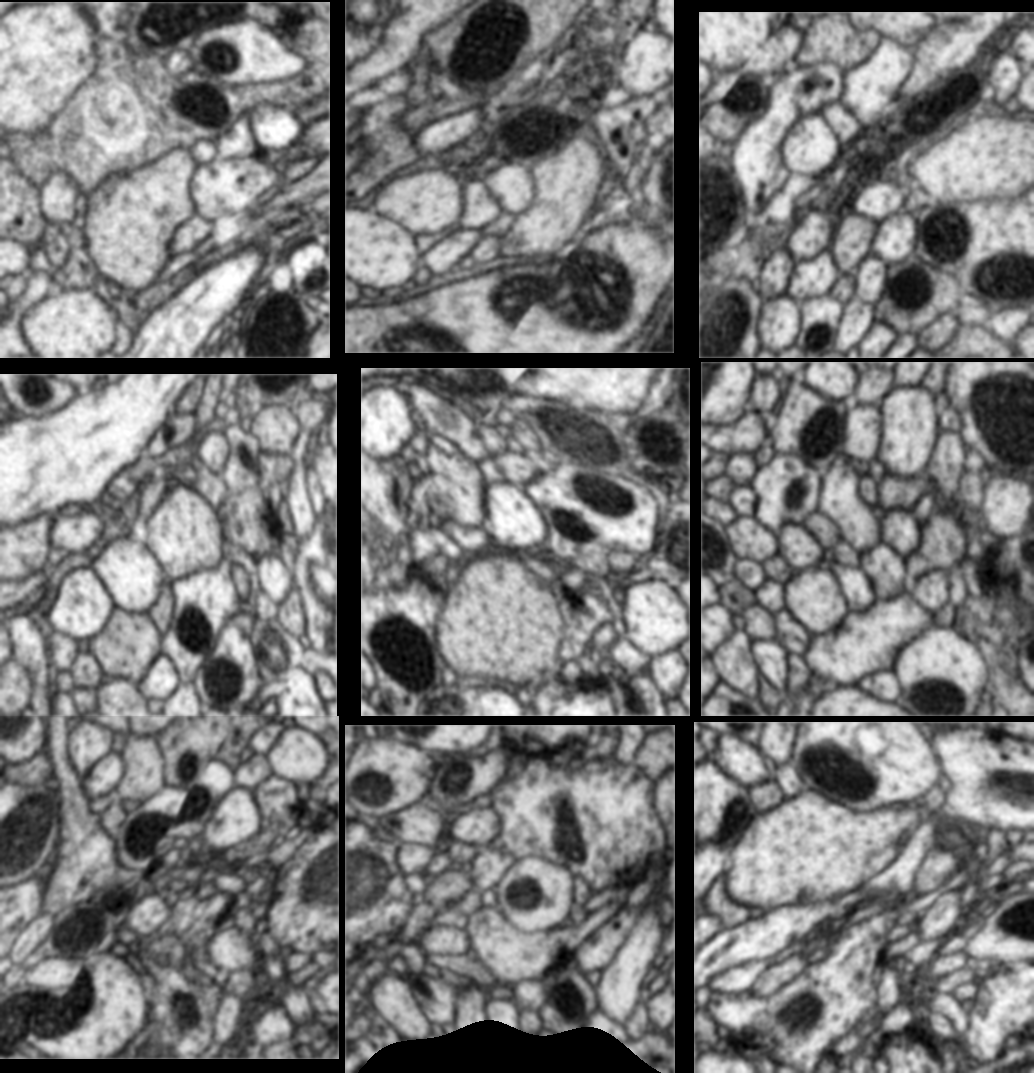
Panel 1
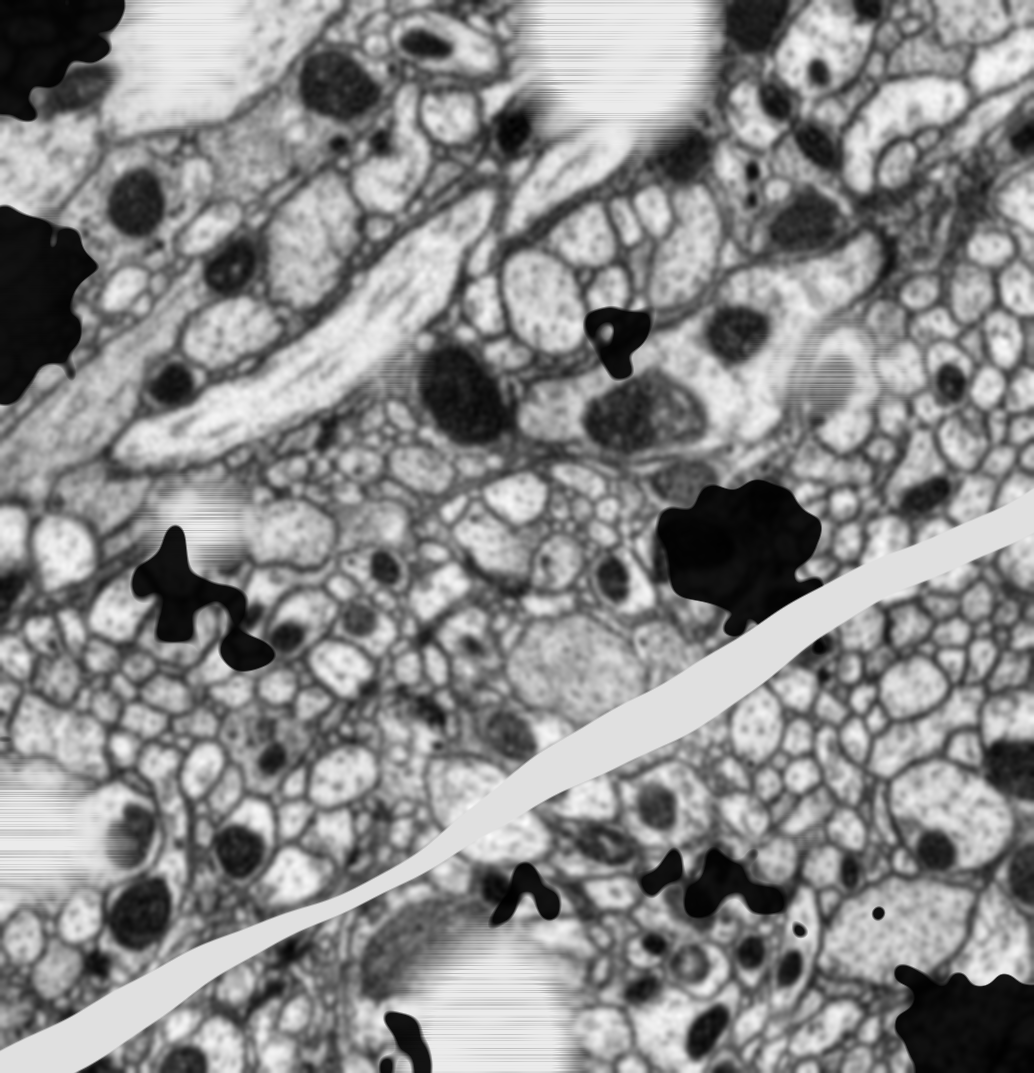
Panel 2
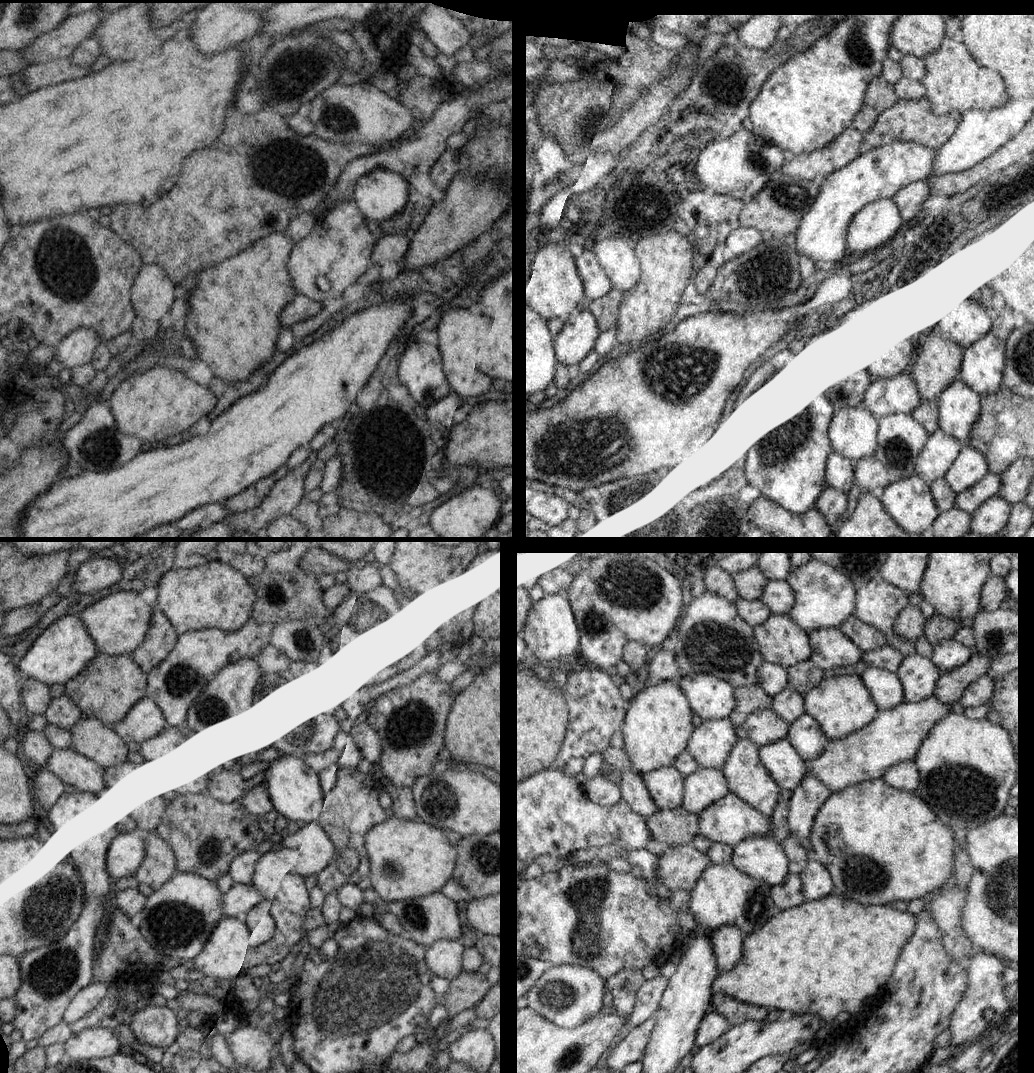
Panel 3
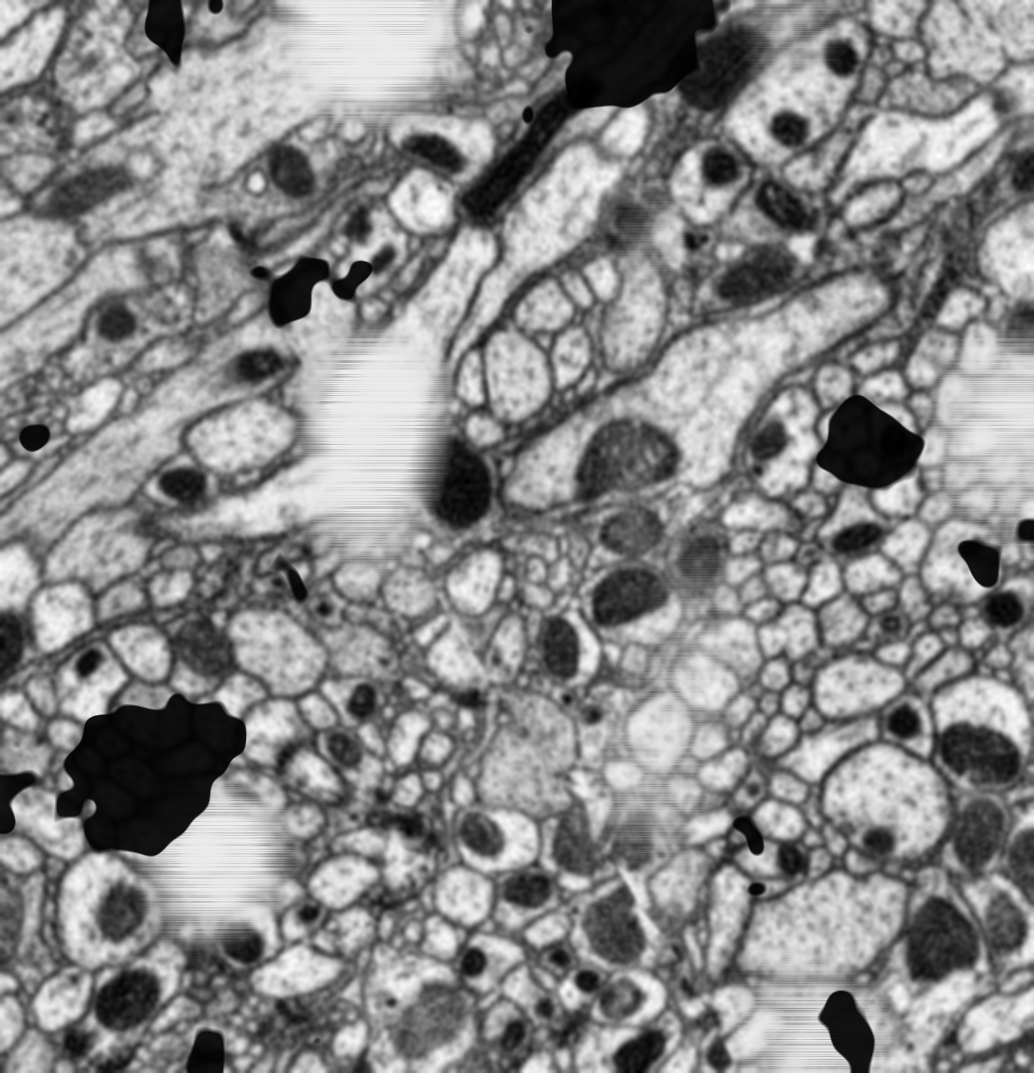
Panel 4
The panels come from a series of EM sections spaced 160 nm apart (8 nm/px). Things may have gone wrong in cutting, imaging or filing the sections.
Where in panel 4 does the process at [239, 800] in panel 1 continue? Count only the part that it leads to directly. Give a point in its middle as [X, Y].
[301, 970]

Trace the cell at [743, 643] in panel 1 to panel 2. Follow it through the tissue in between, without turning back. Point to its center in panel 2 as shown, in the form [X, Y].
[848, 781]

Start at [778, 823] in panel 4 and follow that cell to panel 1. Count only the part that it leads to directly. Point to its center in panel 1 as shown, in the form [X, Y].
[742, 762]

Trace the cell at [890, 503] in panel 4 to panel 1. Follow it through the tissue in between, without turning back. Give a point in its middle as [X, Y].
[831, 370]

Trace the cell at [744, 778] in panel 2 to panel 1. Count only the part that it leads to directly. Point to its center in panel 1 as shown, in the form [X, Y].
[632, 732]

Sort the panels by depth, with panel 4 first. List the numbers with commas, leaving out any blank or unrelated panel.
4, 2, 3, 1

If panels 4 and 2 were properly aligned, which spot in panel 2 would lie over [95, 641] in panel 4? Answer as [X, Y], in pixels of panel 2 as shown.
[124, 565]

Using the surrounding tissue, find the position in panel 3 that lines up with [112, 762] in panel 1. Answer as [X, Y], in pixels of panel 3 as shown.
[117, 848]

